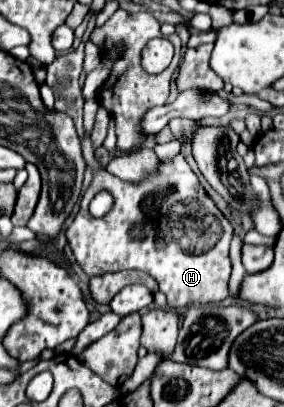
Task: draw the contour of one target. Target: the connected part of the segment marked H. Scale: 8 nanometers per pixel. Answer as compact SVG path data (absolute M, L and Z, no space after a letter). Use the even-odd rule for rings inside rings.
M96 100L84 104L86 136L81 139L81 146L86 166L92 170L92 182L82 196L80 212L66 230L76 262L90 278L120 270L142 270L160 284L170 308L222 302L228 296L228 280L232 272L228 256L234 230L232 224L216 208L198 182L198 176L180 154L174 158L174 164L162 164L160 176L148 178L140 184L124 182L110 174L106 166L94 158L90 140L96 110ZM100 190L108 190L114 196L114 206L104 218L92 218L88 204Z

